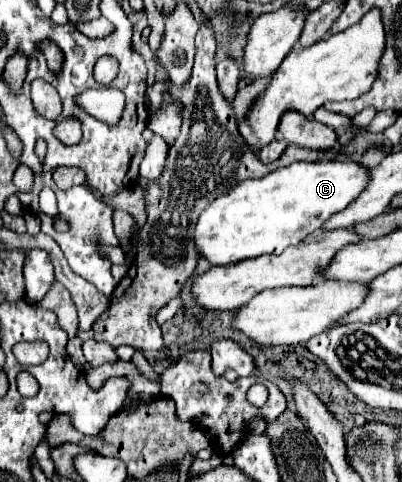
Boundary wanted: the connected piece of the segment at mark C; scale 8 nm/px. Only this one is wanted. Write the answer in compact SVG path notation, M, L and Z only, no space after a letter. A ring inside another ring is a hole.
M300 161L278 167L260 179L240 181L232 191L216 197L204 213L200 213L194 229L196 253L210 265L222 267L266 253L278 255L318 231L330 215L348 207L366 183L368 169L354 161Z

